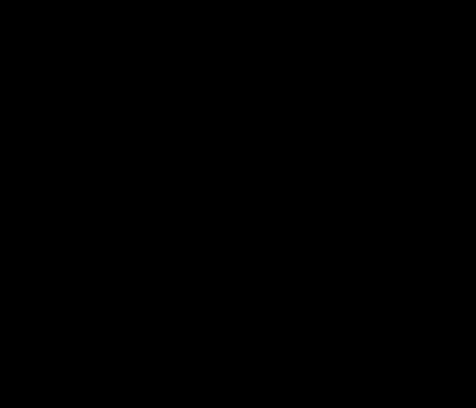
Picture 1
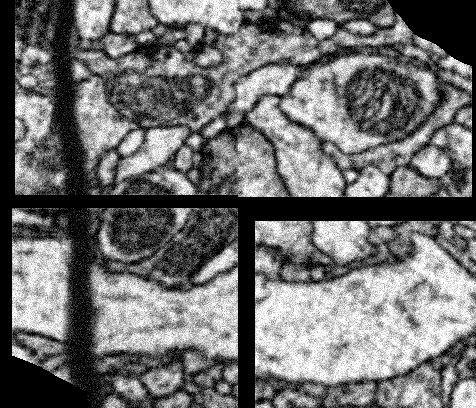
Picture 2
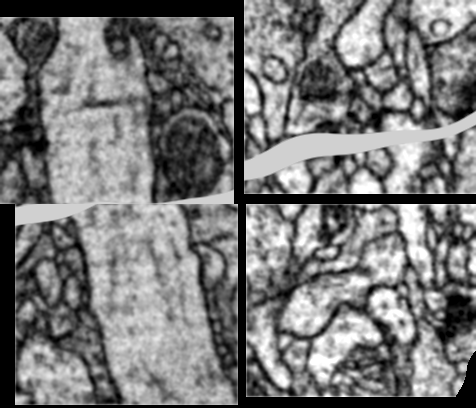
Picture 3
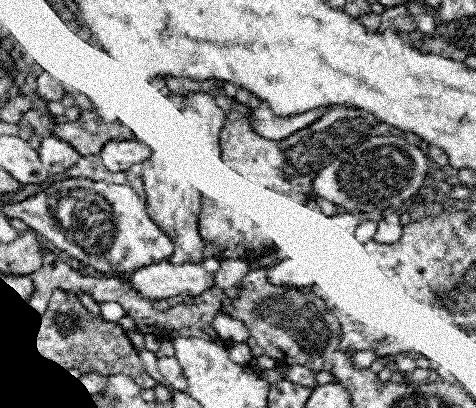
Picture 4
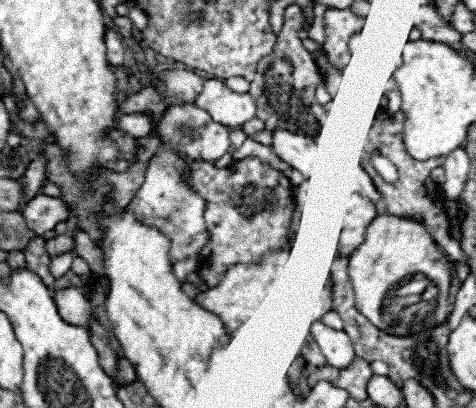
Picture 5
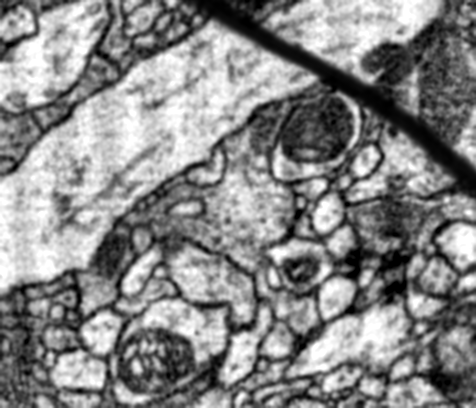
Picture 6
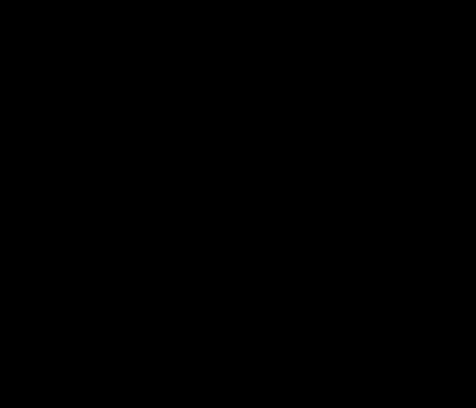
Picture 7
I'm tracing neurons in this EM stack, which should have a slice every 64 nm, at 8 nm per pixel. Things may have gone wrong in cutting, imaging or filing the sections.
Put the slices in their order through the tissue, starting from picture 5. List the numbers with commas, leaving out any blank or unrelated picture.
5, 2, 4, 6, 3

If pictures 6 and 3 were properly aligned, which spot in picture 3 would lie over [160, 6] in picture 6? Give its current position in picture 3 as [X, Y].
[48, 264]

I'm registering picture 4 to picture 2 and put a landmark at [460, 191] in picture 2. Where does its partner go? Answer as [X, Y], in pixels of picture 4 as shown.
[35, 117]

